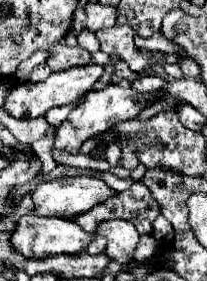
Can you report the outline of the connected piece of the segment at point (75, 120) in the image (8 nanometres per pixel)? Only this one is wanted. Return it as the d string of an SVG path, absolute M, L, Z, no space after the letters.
M110 84L106 86L104 90L100 92L88 92L86 94L86 100L74 108L70 112L70 116L58 126L56 130L56 142L54 142L54 150L64 150L68 154L78 154L80 152L80 146L94 134L100 134L104 130L108 130L110 126L122 122L122 120L130 120L130 118L136 118L148 104L146 102L136 102L134 100L136 92L128 86L128 88L120 88L116 84Z

